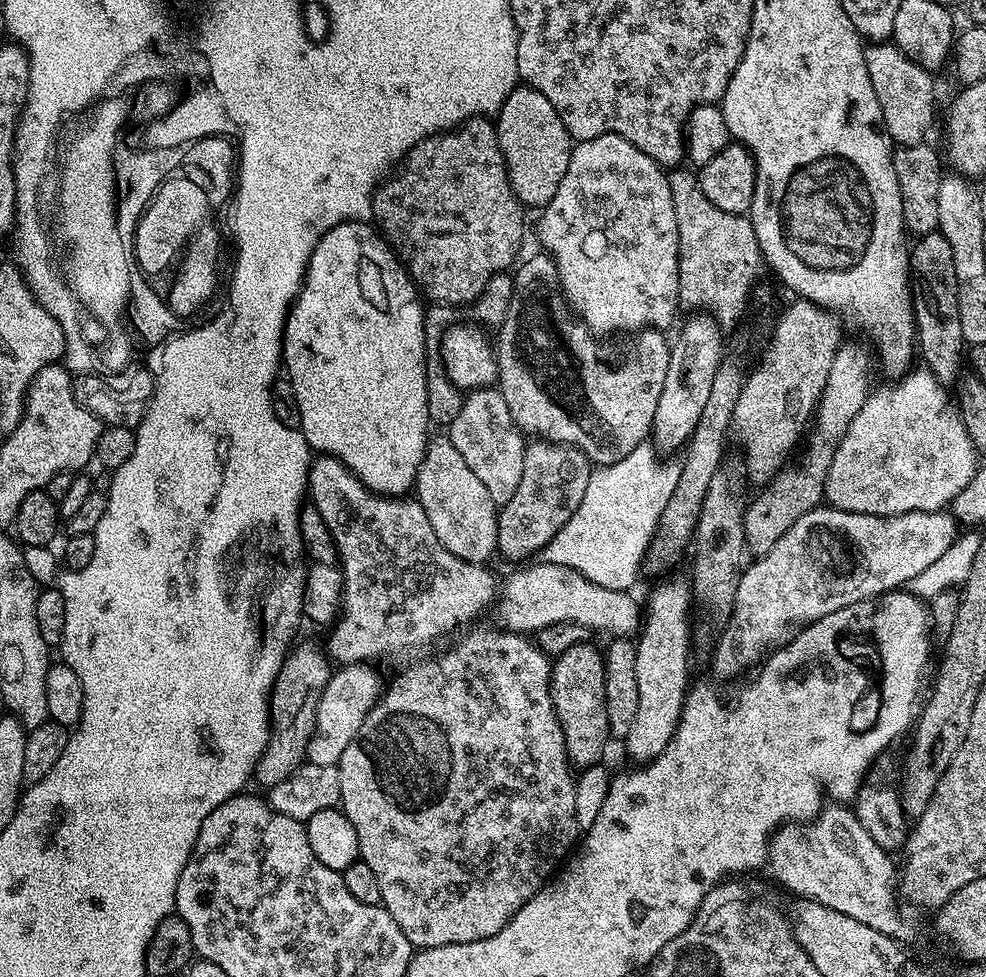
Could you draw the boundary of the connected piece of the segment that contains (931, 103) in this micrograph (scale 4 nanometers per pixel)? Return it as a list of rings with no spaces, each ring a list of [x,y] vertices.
[[[872,42],[865,47],[866,74],[870,74],[870,82],[874,86],[874,94],[878,94],[878,106],[882,110],[884,131],[888,133],[893,145],[923,144],[929,139],[928,131],[932,128],[932,119],[936,116],[936,84],[932,81],[933,73],[929,69],[918,66],[904,51],[891,42]]]

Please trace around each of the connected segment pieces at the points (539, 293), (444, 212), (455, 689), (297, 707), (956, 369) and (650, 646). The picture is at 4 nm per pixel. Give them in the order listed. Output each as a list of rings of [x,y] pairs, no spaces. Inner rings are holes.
[[[539,254],[532,256],[520,269],[514,272],[513,297],[510,298],[509,310],[505,320],[498,327],[500,337],[495,337],[496,368],[498,371],[498,387],[502,398],[506,398],[506,406],[510,406],[510,414],[520,431],[532,438],[551,440],[553,444],[574,444],[593,465],[613,464],[630,454],[639,444],[649,439],[652,423],[654,422],[654,410],[658,410],[658,398],[662,398],[662,386],[666,382],[666,366],[670,366],[670,340],[664,337],[663,331],[646,328],[635,333],[634,338],[628,344],[628,348],[615,348],[612,344],[599,344],[597,333],[585,326],[583,320],[572,311],[560,284],[560,271],[556,268],[556,261],[551,255]]]
[[[474,116],[449,131],[428,136],[409,150],[400,170],[397,176],[389,175],[372,196],[372,214],[379,231],[406,265],[413,284],[427,299],[429,296],[429,301],[471,305],[487,282],[508,268],[524,240],[526,209],[510,186],[495,123]]]
[[[493,626],[493,628],[476,628],[473,632],[466,633],[453,648],[446,649],[441,656],[436,656],[433,660],[424,660],[421,664],[416,664],[413,668],[406,669],[389,688],[387,685],[383,689],[380,703],[370,710],[370,714],[362,722],[362,726],[358,730],[354,742],[350,742],[350,746],[346,746],[346,750],[342,754],[338,765],[340,770],[339,807],[346,814],[346,818],[350,818],[350,826],[354,826],[354,834],[358,834],[360,859],[364,860],[366,866],[370,866],[370,870],[374,870],[375,876],[378,877],[378,887],[382,889],[380,904],[388,911],[390,918],[394,918],[394,922],[398,922],[398,930],[402,930],[402,934],[406,934],[406,938],[412,943],[413,949],[419,950],[421,948],[437,948],[438,946],[450,946],[451,944],[478,942],[479,940],[485,940],[494,934],[498,934],[498,930],[502,930],[502,926],[506,926],[506,922],[510,922],[510,918],[514,918],[514,914],[518,914],[518,910],[522,910],[522,906],[526,906],[526,902],[530,902],[530,898],[535,892],[548,883],[553,873],[561,867],[565,857],[573,851],[574,845],[578,840],[578,827],[574,810],[576,782],[573,769],[568,762],[560,723],[556,717],[556,712],[552,708],[552,695],[550,694],[550,686],[548,685],[548,679],[551,677],[552,665],[549,657],[545,656],[540,647],[529,639],[527,635],[510,632],[499,626]]]
[[[300,644],[289,651],[284,658],[284,665],[280,667],[278,678],[272,687],[270,697],[270,727],[268,730],[268,741],[260,760],[256,764],[254,773],[255,783],[265,784],[265,789],[270,790],[278,782],[290,778],[296,773],[297,768],[305,763],[308,755],[308,743],[316,729],[316,711],[322,690],[328,679],[332,677],[334,668],[326,655],[325,649],[316,644]]]
[[[939,230],[919,237],[910,248],[910,291],[912,293],[912,313],[916,319],[916,348],[922,359],[923,367],[934,374],[934,378],[942,385],[952,386],[962,375],[960,355],[965,355],[966,341],[962,334],[962,314],[958,314],[958,282],[954,278],[954,253],[950,250],[950,242]]]
[[[669,575],[667,578],[669,580],[664,580],[660,585],[657,586],[656,589],[653,590],[652,593],[648,596],[648,608],[646,604],[646,611],[642,616],[642,627],[638,633],[638,639],[635,641],[636,646],[636,658],[632,661],[632,665],[634,666],[634,678],[636,679],[636,689],[638,690],[638,698],[636,699],[636,708],[630,714],[630,719],[626,724],[626,735],[623,737],[622,743],[624,743],[624,748],[628,751],[628,756],[632,760],[632,762],[647,762],[654,759],[656,756],[660,756],[662,754],[662,750],[666,750],[666,746],[672,740],[672,736],[676,733],[676,727],[678,726],[678,722],[680,721],[680,715],[682,714],[682,710],[684,709],[684,697],[686,695],[686,691],[690,686],[690,679],[688,680],[688,651],[693,651],[694,648],[694,628],[691,628],[688,625],[688,611],[693,611],[694,601],[692,598],[692,585],[689,583],[687,579],[684,580],[680,576],[672,576]]]

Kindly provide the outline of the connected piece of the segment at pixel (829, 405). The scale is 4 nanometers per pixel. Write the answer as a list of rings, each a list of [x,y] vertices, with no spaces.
[[[844,342],[834,354],[834,366],[830,366],[830,378],[826,378],[826,386],[816,404],[814,419],[807,433],[808,445],[804,448],[804,457],[800,464],[793,468],[785,467],[761,491],[765,492],[757,500],[755,497],[744,510],[744,543],[749,553],[756,552],[752,554],[757,557],[765,556],[774,546],[774,542],[778,542],[778,538],[782,538],[786,530],[790,530],[790,526],[794,526],[794,522],[802,518],[802,514],[821,507],[826,474],[830,470],[834,450],[838,450],[850,422],[854,422],[854,414],[862,410],[864,399],[868,397],[870,385],[873,383],[874,356],[869,349],[868,352],[860,344]]]

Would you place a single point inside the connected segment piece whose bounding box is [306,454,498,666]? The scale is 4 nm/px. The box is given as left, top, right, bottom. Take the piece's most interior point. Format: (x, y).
(401, 586)

